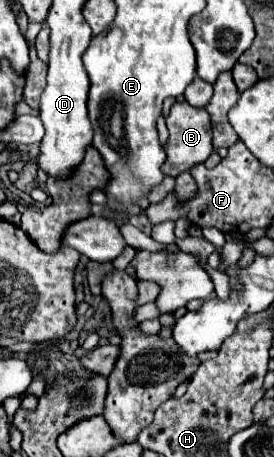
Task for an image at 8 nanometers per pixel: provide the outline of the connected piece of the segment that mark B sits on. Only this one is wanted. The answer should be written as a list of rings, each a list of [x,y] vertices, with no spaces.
[[[178,101],[172,105],[168,117],[166,117],[166,125],[168,125],[168,141],[164,145],[166,149],[166,161],[162,165],[162,173],[170,175],[170,177],[178,177],[184,171],[190,171],[192,167],[204,163],[210,153],[214,151],[212,147],[212,123],[208,117],[206,109],[196,109],[186,101]]]

